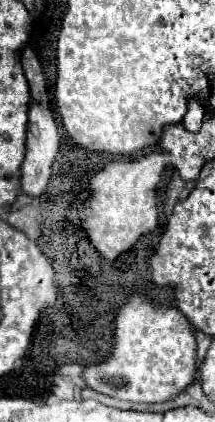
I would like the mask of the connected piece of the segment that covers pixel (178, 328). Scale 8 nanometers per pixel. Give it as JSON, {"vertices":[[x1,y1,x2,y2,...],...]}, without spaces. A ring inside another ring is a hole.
{"vertices":[[131,295,115,321,113,355,105,363,87,367,83,379,87,387,115,399,137,403,169,401,197,381,195,347,193,327,179,309,155,309,145,295]]}

